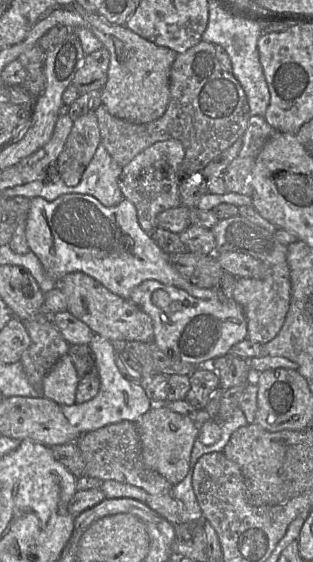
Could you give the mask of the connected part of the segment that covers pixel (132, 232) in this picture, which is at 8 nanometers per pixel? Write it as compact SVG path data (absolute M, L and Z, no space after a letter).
M65 194L53 201L34 197L30 199L30 209L25 221L25 235L30 250L38 257L45 272L57 281L66 274L83 272L112 293L127 300L131 291L146 280L155 280L164 285L183 289L198 299L227 298L219 288L199 288L183 278L170 262L169 254L156 244L151 234L141 228L135 205L125 198L115 206L106 207L88 194Z

